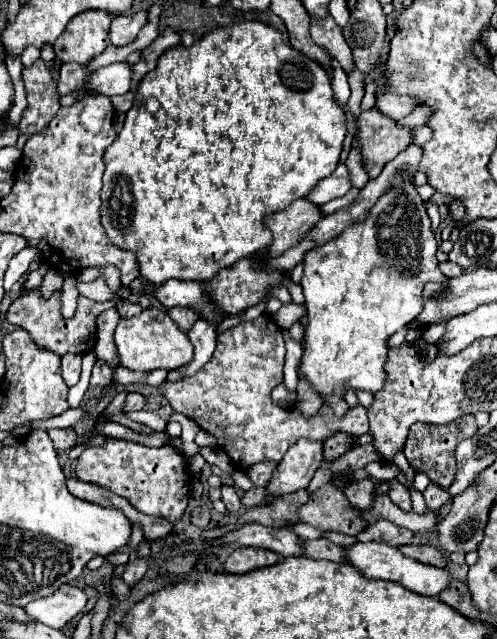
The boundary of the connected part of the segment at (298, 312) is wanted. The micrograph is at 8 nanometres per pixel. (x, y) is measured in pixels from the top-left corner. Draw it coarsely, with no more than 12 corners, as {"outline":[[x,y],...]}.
{"outline":[[292,302],[274,314],[280,328],[288,330],[306,312]]}

